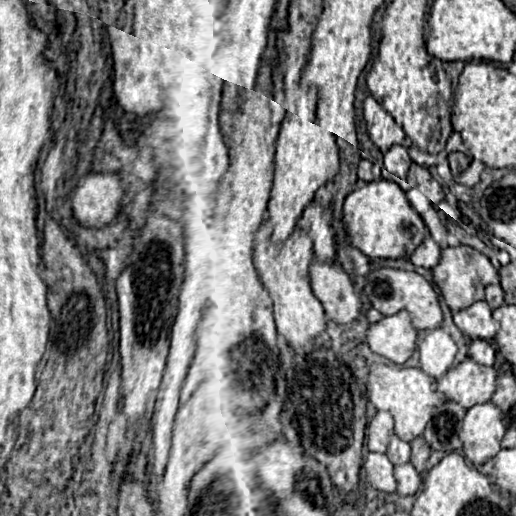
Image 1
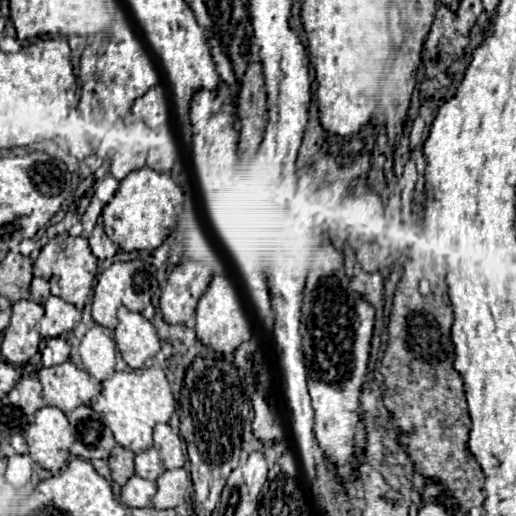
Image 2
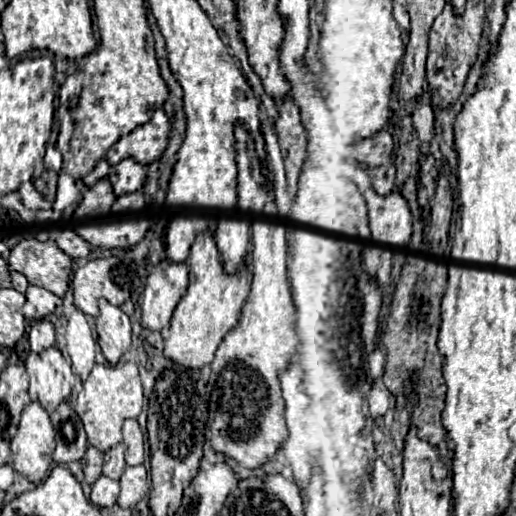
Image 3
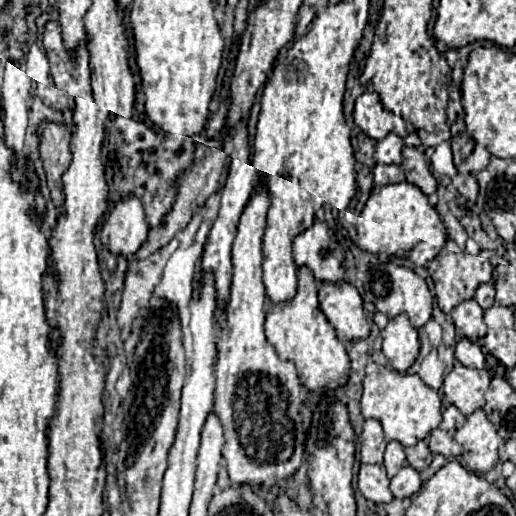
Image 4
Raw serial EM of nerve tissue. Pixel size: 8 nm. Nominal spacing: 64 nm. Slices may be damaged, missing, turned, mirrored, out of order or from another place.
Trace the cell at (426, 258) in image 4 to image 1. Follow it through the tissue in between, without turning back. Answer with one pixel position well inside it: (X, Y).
(426, 256)

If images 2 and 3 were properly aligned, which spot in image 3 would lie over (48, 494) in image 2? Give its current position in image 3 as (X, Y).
(32, 504)

